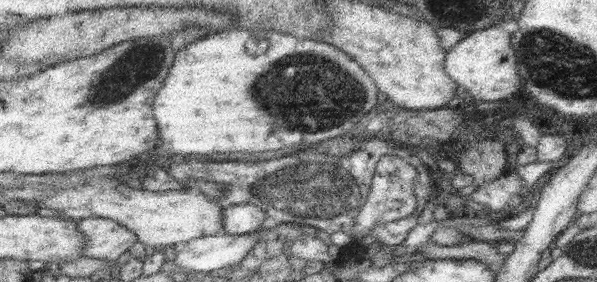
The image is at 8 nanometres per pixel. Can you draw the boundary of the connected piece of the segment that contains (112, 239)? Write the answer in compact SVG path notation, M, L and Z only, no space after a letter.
M91 217L78 221L78 225L87 239L85 257L121 262L127 257L129 249L139 243L139 237L133 231L113 219Z

